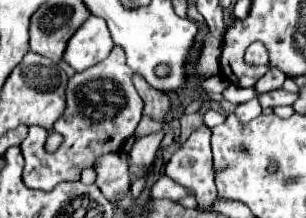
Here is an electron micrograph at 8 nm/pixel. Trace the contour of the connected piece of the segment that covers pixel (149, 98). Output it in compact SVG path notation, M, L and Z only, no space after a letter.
M134 74L134 86L138 90L138 94L144 98L144 114L156 118L156 120L164 120L168 108L170 108L170 100L164 92L152 88L140 74Z

